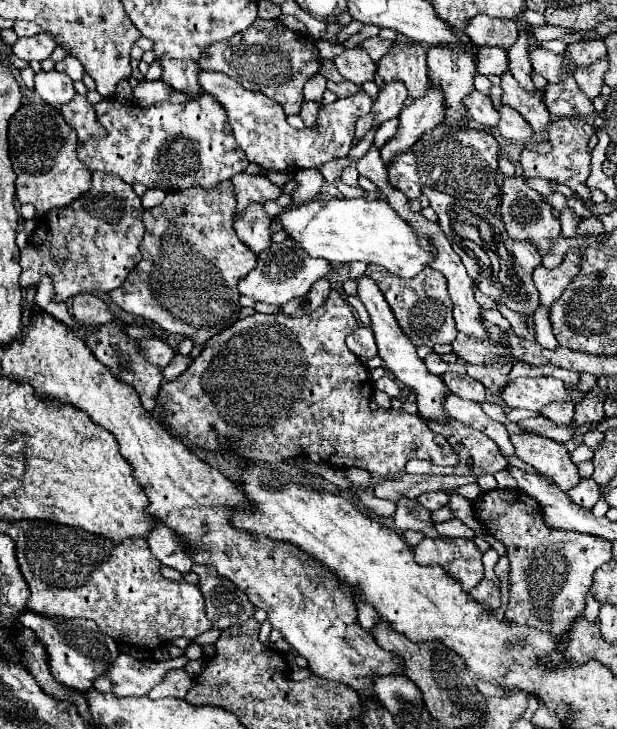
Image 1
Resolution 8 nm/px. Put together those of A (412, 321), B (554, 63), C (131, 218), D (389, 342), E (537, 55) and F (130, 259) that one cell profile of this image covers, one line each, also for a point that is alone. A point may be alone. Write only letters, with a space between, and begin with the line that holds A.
A
B E
C F
D

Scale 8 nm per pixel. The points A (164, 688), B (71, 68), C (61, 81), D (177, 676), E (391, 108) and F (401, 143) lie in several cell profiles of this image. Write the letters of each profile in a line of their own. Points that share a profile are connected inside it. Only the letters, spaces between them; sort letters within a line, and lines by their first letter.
A D
B
C
E
F

